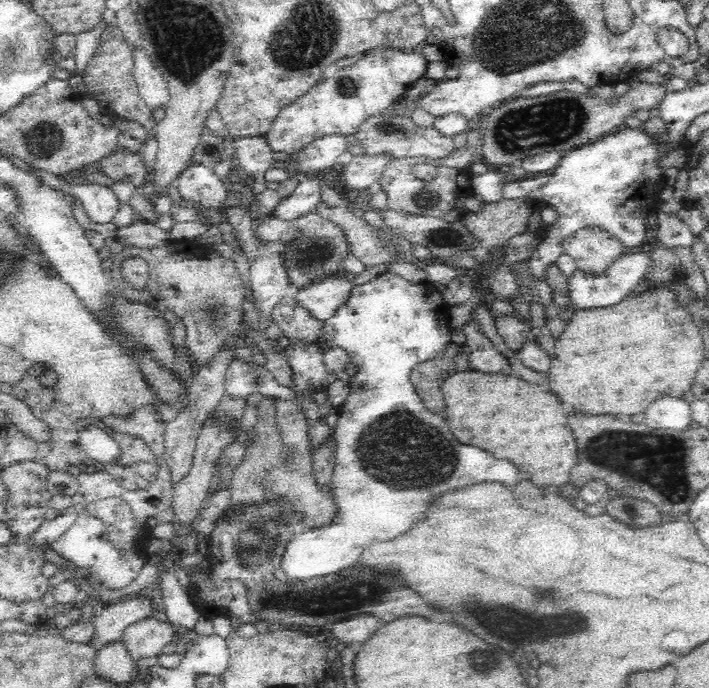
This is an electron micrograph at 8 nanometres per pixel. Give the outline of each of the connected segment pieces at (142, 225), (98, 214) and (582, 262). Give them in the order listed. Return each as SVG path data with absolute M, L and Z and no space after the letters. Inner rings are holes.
M138 220L132 226L118 227L117 241L124 247L128 244L139 248L158 248L171 244L172 236L168 230L162 230L154 220Z
M31 168L32 174L38 176L42 182L58 188L72 197L78 198L88 215L88 218L98 224L113 220L120 206L120 200L114 195L112 188L102 184L84 184L65 182L56 175L45 170Z
M600 225L576 229L561 246L564 254L576 259L576 268L596 274L606 270L626 250L614 233Z

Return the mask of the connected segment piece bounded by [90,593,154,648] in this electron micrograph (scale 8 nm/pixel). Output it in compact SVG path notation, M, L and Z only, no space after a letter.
M137 594L129 596L117 603L107 604L106 608L95 615L96 638L90 643L93 647L118 642L124 630L132 627L140 620L149 618L154 612L154 598Z

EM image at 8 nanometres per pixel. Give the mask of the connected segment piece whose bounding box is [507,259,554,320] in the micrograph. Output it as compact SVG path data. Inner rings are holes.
M520 260L516 264L510 264L508 270L516 278L520 286L520 296L516 298L507 298L508 303L512 304L514 310L526 318L530 319L529 304L530 302L540 302L548 307L553 301L553 288L547 283L545 279L536 280L530 271L527 270L527 260Z

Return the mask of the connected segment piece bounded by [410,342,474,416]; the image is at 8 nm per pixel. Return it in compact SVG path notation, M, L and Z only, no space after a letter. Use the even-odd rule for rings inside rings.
M450 342L444 350L437 352L432 360L416 363L412 369L412 385L415 386L426 408L437 416L443 415L446 410L446 401L442 394L446 378L456 372L474 369L470 363L470 353L468 343Z

